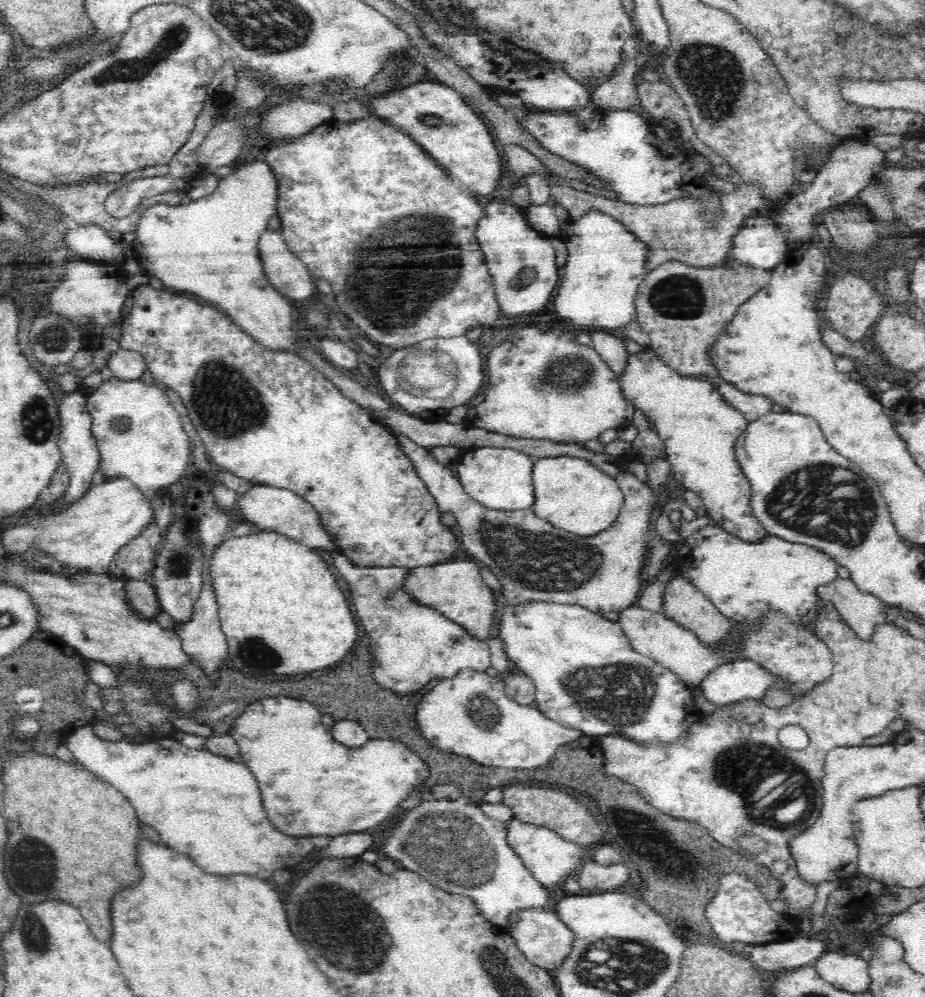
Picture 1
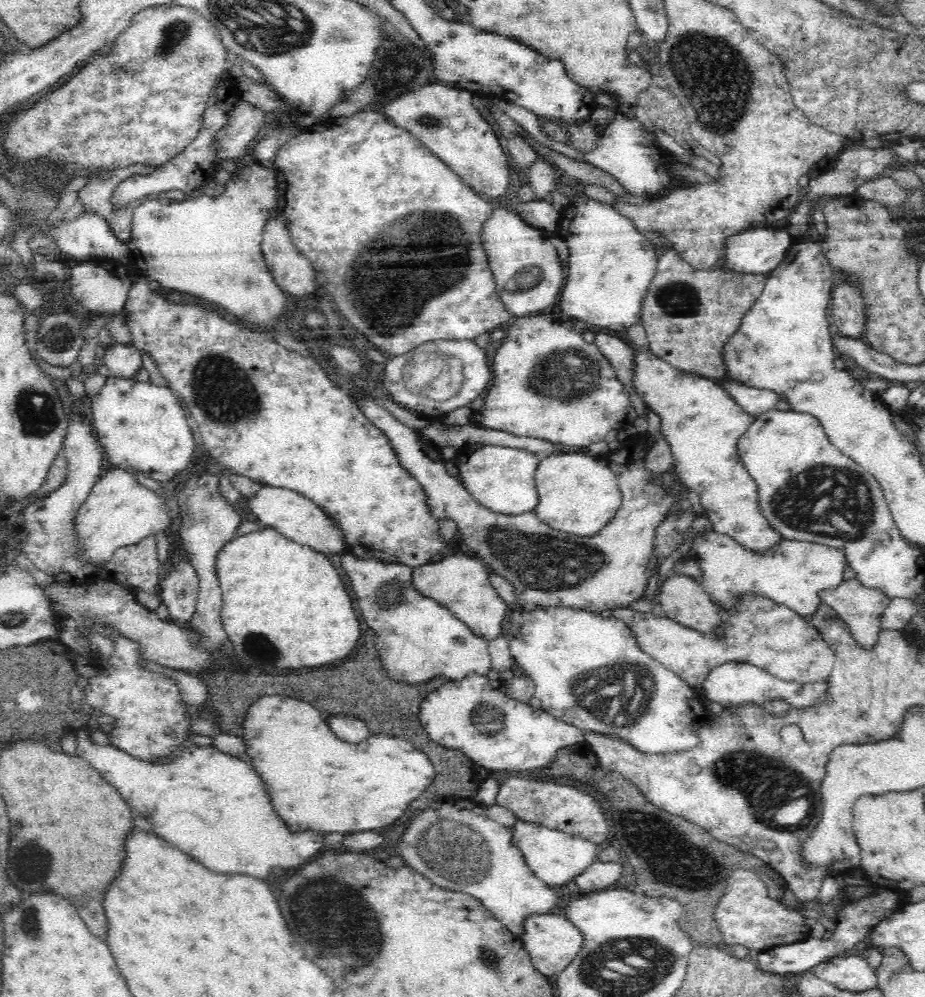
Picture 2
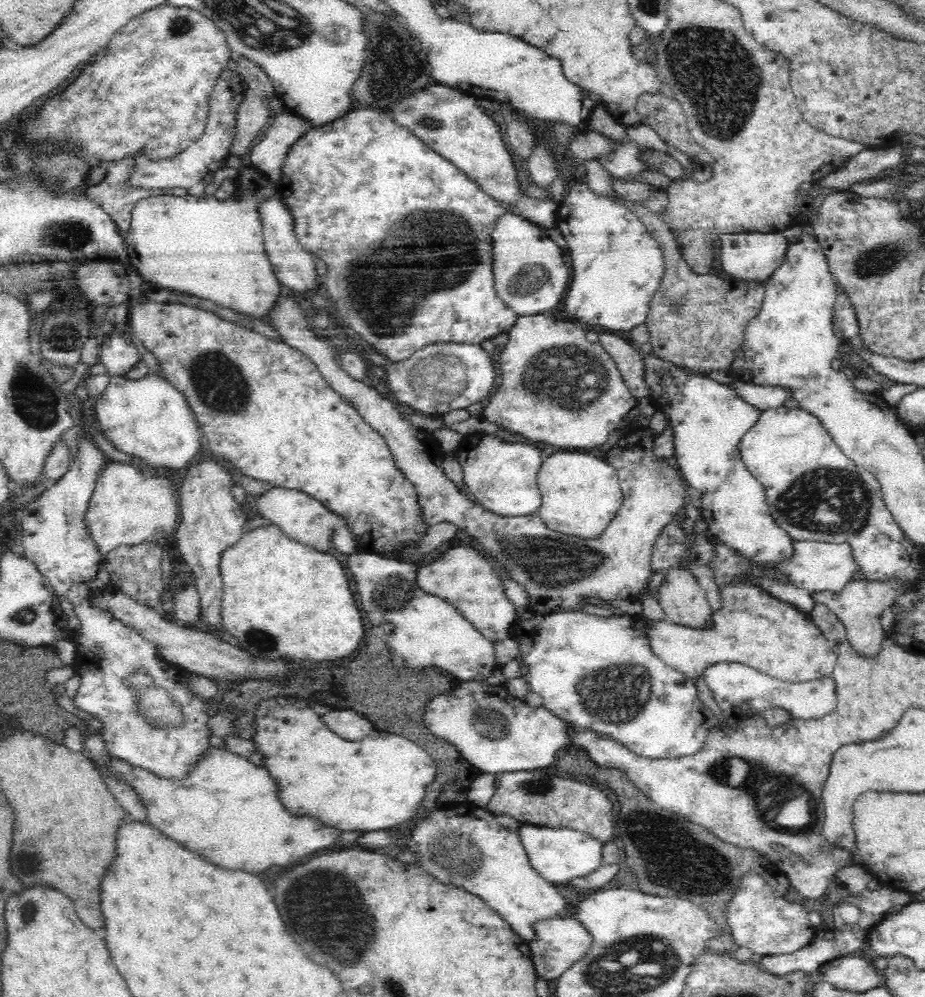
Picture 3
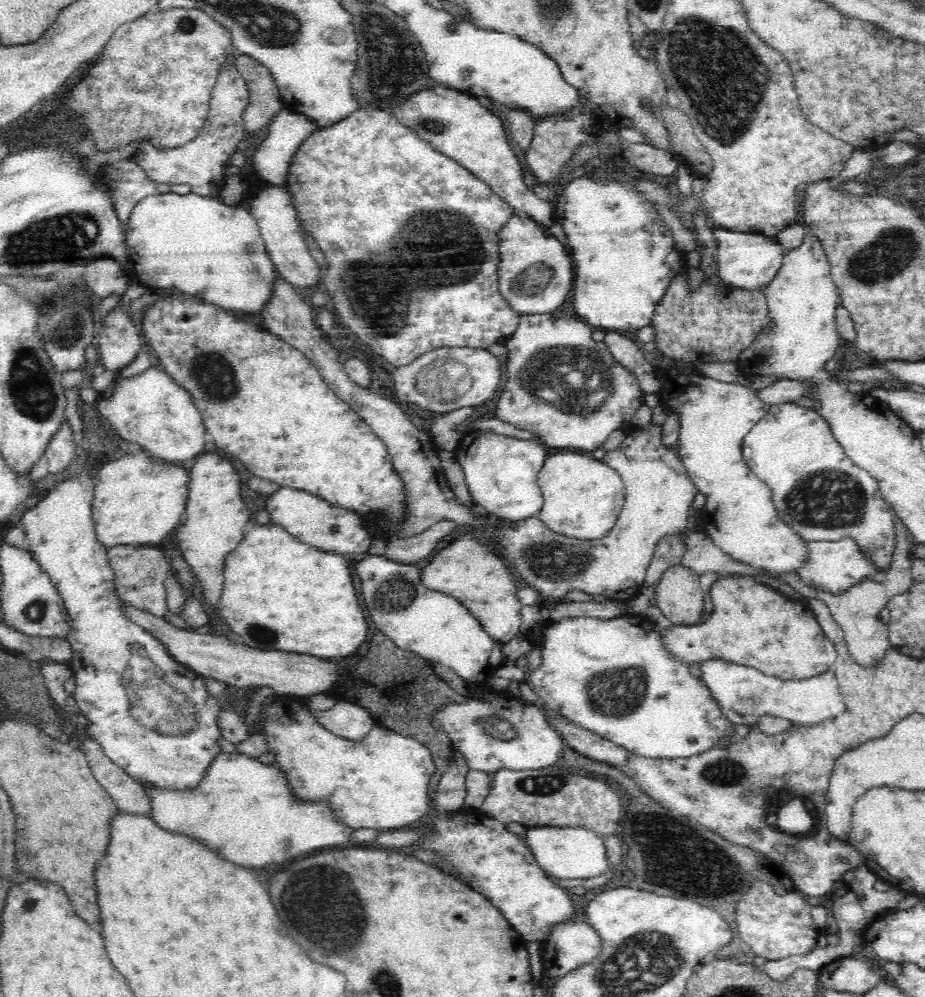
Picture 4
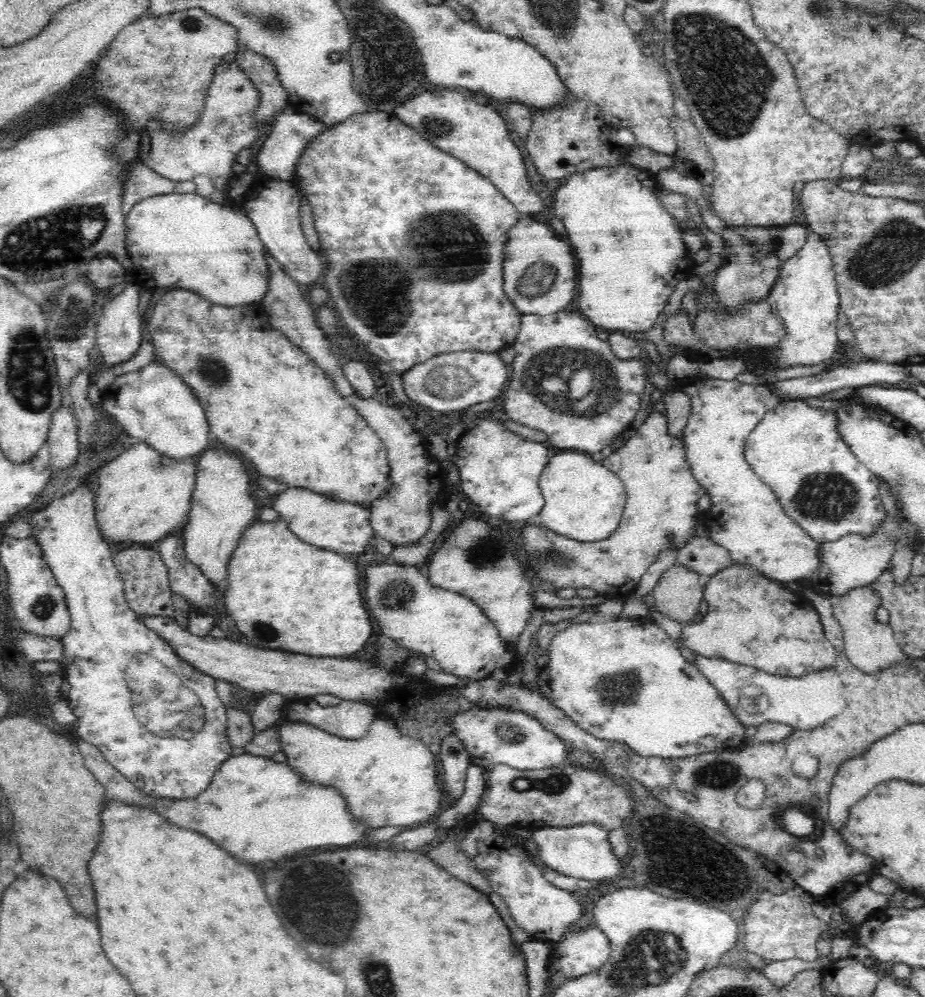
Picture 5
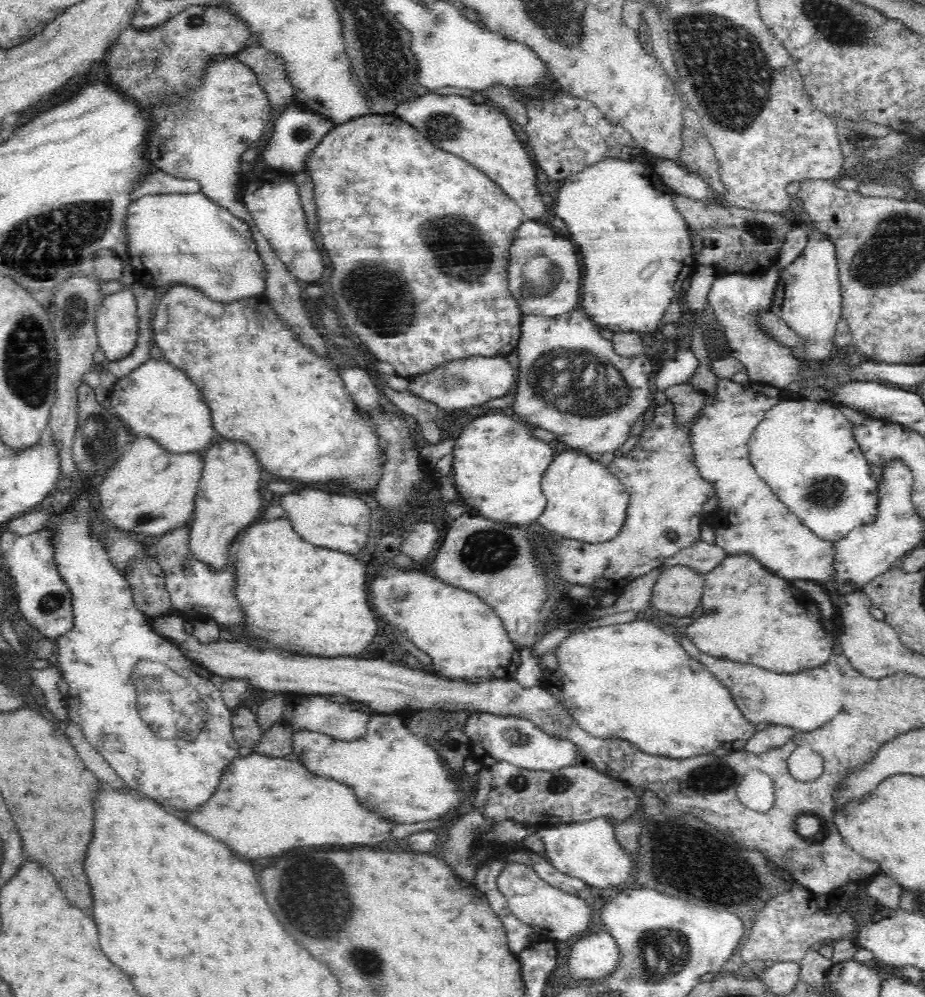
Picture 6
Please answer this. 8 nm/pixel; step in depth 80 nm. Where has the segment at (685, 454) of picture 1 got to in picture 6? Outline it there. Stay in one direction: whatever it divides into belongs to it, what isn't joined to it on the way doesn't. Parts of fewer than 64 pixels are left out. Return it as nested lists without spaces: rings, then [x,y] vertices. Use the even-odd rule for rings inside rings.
[[[731,378],[719,379],[717,385],[716,396],[711,398],[706,394],[705,405],[692,422],[692,430],[690,430],[692,433],[690,442],[692,443],[692,454],[696,459],[696,467],[700,468],[702,478],[716,487],[716,496],[719,498],[719,506],[715,510],[717,519],[712,524],[712,529],[716,534],[715,543],[728,554],[748,553],[754,556],[762,563],[762,567],[766,567],[768,571],[790,582],[796,579],[815,581],[829,593],[832,599],[862,589],[856,587],[854,583],[844,583],[837,588],[837,591],[830,589],[834,582],[834,554],[836,554],[834,541],[821,540],[816,537],[816,534],[800,521],[800,517],[794,515],[784,503],[780,502],[776,493],[770,490],[769,484],[764,484],[764,480],[760,480],[760,476],[756,474],[756,469],[750,461],[748,454],[750,437],[760,421],[764,420],[768,409],[774,408],[785,398],[782,390],[756,382],[736,383]]]

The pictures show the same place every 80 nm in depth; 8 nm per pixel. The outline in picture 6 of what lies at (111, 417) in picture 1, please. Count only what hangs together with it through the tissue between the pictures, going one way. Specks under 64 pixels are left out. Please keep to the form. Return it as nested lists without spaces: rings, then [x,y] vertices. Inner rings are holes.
[[[158,353],[128,376],[118,379],[105,404],[120,416],[132,435],[148,436],[172,453],[198,452],[210,446],[215,435],[210,408],[200,396],[196,384]]]

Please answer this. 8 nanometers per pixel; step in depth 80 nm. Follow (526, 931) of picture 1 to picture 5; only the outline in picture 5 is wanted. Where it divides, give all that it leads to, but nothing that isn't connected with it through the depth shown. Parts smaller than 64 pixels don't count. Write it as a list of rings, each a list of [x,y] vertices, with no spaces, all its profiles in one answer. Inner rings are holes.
[[[596,925],[566,932],[564,940],[552,944],[550,969],[562,972],[568,979],[600,970],[610,958],[610,939]]]

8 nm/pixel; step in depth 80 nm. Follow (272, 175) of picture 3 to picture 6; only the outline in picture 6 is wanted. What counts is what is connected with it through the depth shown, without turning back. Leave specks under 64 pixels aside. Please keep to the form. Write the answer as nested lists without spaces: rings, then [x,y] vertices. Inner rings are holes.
[[[296,102],[290,103],[275,122],[274,133],[263,154],[263,159],[270,168],[284,171],[292,176],[304,171],[306,158],[316,148],[316,144],[320,144],[320,140],[335,126],[330,119],[323,117],[320,113],[310,111]]]

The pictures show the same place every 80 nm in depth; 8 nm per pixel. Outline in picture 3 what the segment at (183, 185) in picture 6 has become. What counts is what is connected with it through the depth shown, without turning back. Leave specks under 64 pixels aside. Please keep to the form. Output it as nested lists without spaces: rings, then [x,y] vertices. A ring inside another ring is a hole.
[[[125,158],[118,162],[102,162],[100,166],[104,166],[100,168],[102,170],[100,182],[92,186],[85,185],[83,191],[90,199],[102,205],[124,238],[130,228],[131,212],[139,200],[174,193],[168,189],[130,187],[130,176],[135,167],[134,158]]]

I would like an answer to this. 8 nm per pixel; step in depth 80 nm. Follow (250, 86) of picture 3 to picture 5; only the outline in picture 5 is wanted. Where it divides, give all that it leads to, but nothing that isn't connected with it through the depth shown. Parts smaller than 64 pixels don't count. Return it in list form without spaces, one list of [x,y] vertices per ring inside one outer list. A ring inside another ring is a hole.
[[[240,48],[236,52],[236,63],[248,75],[252,84],[260,91],[260,104],[254,112],[254,119],[260,124],[275,116],[289,104],[288,91],[278,80],[276,65],[258,53]]]

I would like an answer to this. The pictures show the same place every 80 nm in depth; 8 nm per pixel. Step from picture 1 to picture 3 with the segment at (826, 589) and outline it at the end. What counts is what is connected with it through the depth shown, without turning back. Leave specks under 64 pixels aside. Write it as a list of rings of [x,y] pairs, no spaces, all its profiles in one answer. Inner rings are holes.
[[[896,579],[884,582],[850,580],[840,592],[824,591],[812,594],[816,603],[825,604],[845,626],[846,636],[852,648],[860,656],[876,656],[882,648],[882,642],[888,635],[880,623],[880,615],[885,608],[892,606],[898,596],[907,591],[906,585],[898,585]]]

